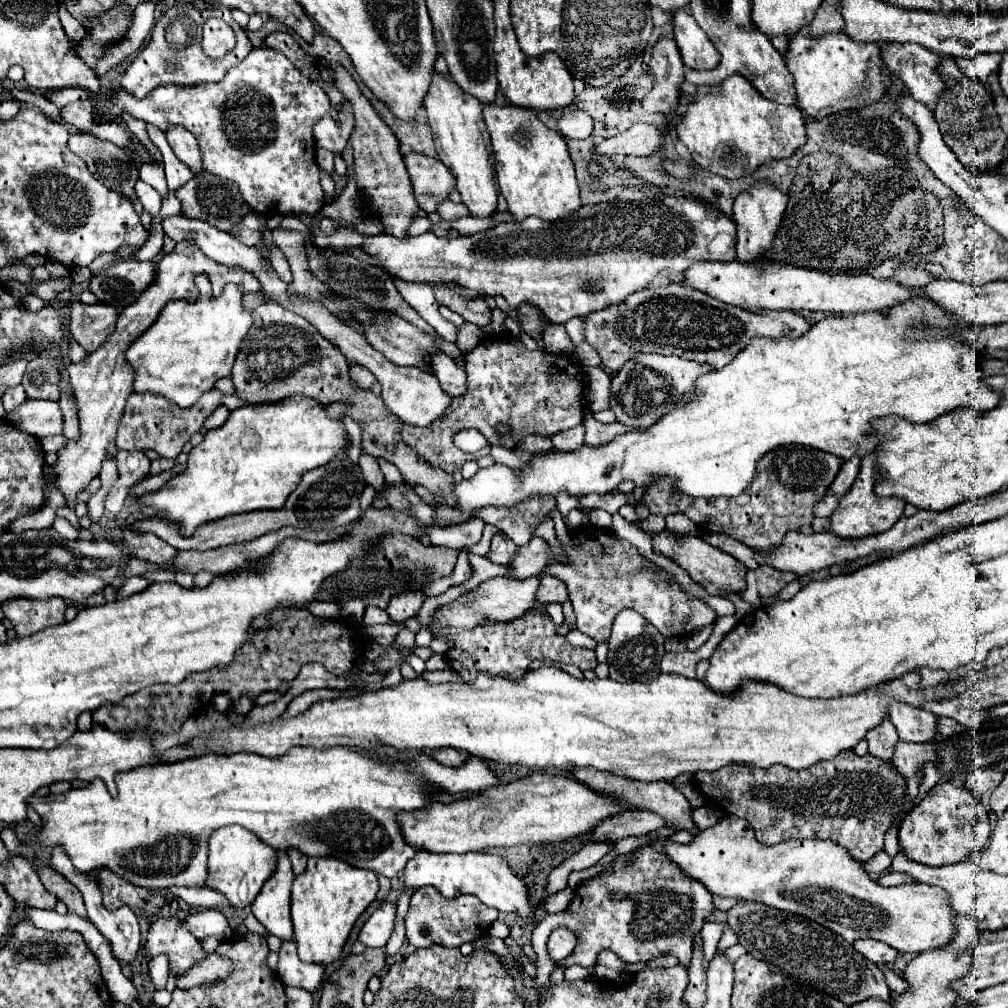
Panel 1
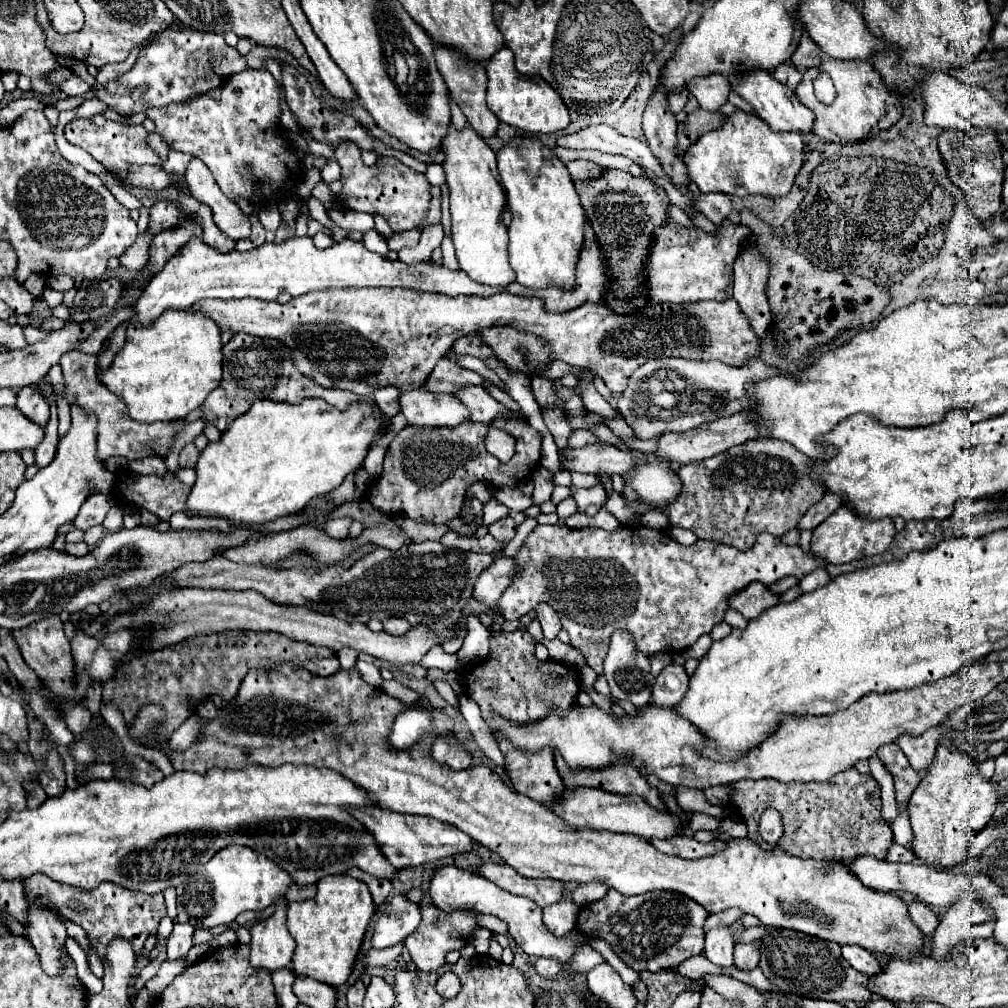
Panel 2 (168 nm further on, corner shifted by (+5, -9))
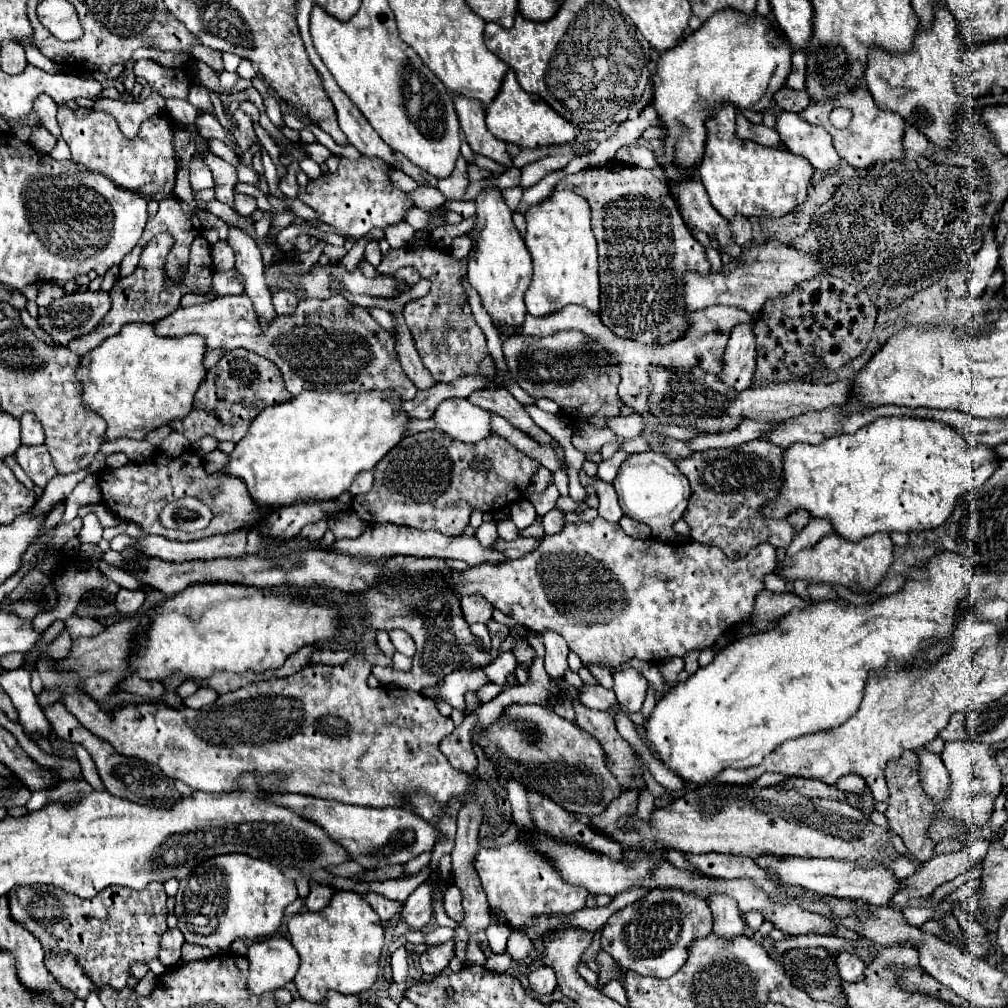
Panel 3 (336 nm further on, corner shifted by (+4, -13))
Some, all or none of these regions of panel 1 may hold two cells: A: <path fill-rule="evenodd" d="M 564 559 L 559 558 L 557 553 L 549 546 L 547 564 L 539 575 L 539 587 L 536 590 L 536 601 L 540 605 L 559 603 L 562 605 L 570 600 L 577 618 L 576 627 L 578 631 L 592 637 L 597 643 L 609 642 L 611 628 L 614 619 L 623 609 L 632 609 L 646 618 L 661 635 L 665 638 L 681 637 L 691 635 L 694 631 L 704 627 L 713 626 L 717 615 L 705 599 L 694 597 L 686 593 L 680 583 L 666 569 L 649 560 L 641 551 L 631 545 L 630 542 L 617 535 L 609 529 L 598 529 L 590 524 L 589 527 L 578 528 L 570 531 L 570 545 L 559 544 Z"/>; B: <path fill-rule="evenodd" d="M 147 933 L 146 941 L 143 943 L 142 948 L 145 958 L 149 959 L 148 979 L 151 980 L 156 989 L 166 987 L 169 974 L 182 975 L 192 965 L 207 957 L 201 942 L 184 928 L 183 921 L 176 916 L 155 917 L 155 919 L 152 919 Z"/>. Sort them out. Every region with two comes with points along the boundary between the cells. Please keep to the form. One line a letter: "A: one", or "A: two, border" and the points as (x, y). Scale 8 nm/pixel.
A: two, border (542, 574), (559, 578), (565, 584), (569, 599)
B: two, border (149, 959), (163, 953), (172, 972)

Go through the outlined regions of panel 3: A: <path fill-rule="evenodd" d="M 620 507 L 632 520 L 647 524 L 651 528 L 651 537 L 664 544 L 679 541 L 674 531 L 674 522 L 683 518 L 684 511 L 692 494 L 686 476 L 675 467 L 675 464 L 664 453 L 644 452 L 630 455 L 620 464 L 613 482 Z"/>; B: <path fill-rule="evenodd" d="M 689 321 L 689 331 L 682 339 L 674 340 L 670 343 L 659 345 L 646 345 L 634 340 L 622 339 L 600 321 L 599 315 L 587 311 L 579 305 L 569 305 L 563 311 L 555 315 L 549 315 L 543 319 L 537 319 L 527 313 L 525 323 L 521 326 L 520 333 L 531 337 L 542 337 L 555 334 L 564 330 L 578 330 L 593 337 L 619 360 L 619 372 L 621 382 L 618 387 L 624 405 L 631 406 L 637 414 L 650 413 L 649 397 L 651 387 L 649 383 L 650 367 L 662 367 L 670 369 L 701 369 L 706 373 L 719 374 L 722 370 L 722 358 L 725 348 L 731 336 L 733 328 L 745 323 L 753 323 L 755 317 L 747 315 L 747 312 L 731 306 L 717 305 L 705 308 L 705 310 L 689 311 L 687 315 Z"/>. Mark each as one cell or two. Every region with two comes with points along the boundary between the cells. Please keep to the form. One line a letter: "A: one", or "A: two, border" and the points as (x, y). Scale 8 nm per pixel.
A: one
B: one

